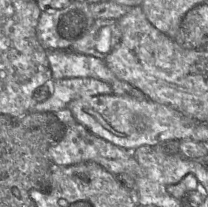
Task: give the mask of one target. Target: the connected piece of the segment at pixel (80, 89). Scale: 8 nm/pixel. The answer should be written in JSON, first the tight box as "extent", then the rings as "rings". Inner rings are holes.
{"extent":[30,77,113,113],"rings":[[[75,77],[53,80],[51,96],[33,106],[30,112],[65,113],[70,102],[78,98],[109,94],[113,94],[111,86],[96,78]]]}

